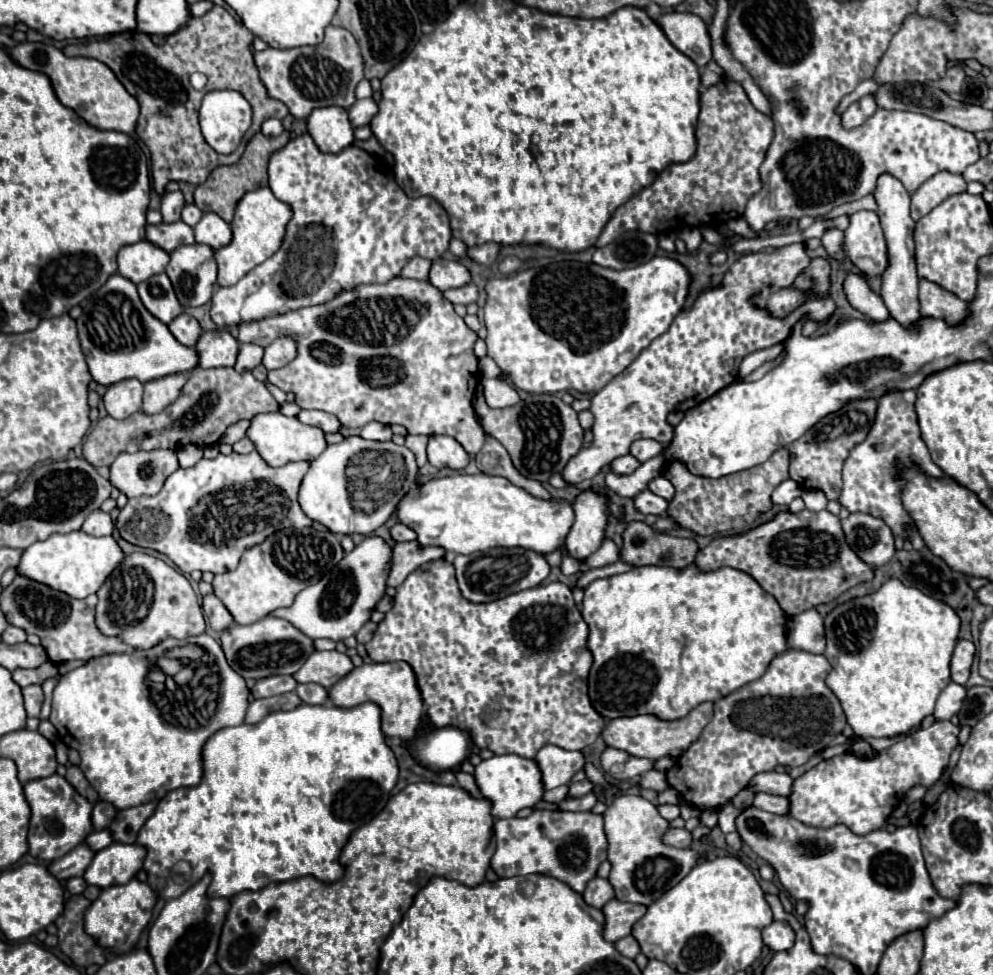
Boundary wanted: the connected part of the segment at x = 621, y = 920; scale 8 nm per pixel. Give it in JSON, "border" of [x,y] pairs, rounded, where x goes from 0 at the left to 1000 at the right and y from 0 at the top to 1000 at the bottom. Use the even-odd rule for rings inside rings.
{"border":[[[620,921],[614,923],[606,937],[610,942],[608,948],[608,962],[612,966],[620,966],[622,962],[628,962],[634,958],[638,946],[642,946],[651,935],[651,929],[647,927],[634,927],[634,925],[622,925]]]}

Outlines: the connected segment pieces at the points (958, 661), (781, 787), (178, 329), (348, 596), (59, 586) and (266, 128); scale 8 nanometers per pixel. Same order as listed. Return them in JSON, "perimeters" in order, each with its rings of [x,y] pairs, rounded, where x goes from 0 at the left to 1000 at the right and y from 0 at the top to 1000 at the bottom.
{"perimeters":[[[[965,656],[961,671],[959,671],[959,679],[957,679],[957,691],[959,697],[963,702],[973,702],[975,693],[977,693],[977,683],[981,677],[981,661],[977,656]]],[[[779,790],[761,794],[753,804],[757,812],[773,812],[773,814],[783,814],[783,816],[794,816],[796,806],[798,806],[798,798],[792,792],[783,794]]],[[[183,320],[179,326],[175,326],[171,332],[169,332],[169,338],[175,343],[175,347],[185,353],[185,355],[195,355],[195,351],[199,351],[201,343],[203,343],[203,336],[201,332],[191,326],[187,320]]],[[[369,552],[344,576],[316,601],[300,609],[296,619],[288,626],[278,626],[276,632],[288,634],[310,654],[330,654],[336,658],[356,652],[371,636],[379,617],[387,611],[389,589],[393,576],[393,560],[385,552]]],[[[77,544],[68,548],[52,548],[46,554],[28,560],[20,570],[16,587],[24,593],[46,599],[52,605],[64,607],[70,613],[87,613],[99,607],[103,597],[123,572],[125,568],[113,550],[97,552],[83,544]]],[[[270,121],[266,127],[264,127],[264,137],[266,139],[280,139],[284,135],[284,125],[280,121]]]]}

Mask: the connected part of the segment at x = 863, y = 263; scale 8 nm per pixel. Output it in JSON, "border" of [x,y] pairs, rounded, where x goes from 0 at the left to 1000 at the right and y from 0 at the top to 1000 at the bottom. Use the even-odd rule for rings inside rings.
{"border":[[[862,217],[850,238],[850,250],[858,271],[874,285],[888,283],[894,275],[894,254],[882,217]]]}

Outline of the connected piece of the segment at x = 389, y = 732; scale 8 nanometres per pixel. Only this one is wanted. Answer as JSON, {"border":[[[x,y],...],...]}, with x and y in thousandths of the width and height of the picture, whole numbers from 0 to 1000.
{"border":[[[387,679],[387,681],[365,681],[352,691],[342,695],[332,708],[332,720],[340,726],[356,726],[367,720],[377,720],[385,728],[385,751],[389,755],[401,755],[413,759],[425,736],[425,716],[419,704],[417,689],[409,679]]]}

